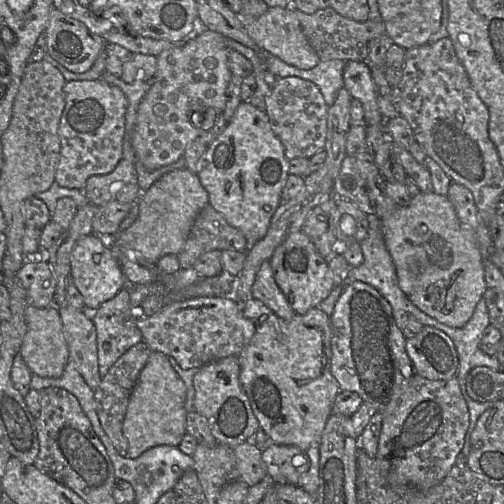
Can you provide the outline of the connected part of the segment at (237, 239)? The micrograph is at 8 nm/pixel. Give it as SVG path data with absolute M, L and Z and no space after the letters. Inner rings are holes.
M211 205L196 217L184 247L176 255L181 269L192 268L195 261L210 251L234 250L247 252L250 243L244 234L227 223Z

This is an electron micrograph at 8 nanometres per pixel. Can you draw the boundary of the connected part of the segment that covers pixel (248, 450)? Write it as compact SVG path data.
M250 437L234 447L239 479L249 486L260 483L267 475L267 467L262 459L262 449Z

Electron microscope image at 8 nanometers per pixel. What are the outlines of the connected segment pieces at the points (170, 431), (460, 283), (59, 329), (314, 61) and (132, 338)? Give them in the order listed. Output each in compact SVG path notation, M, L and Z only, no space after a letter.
M152 351L139 374L123 421L123 434L128 442L127 457L135 459L159 445L178 446L187 433L187 388L165 354Z
M434 191L430 193L420 192L411 198L408 205L397 206L388 217L381 219L381 230L385 246L389 251L395 265L399 287L405 293L407 298L422 312L436 319L437 321L454 328L463 327L472 317L477 303L483 297L486 290L484 264L475 231L459 221L454 206L449 200L448 196L436 194Z
M27 305L25 309L27 331L22 341L20 354L32 374L46 378L62 375L69 359L69 349L63 332L63 324L56 306L36 308Z
M269 7L266 13L257 18L241 18L241 22L250 38L260 50L265 50L278 57L288 65L301 70L310 70L316 67L320 58L310 46L303 34L294 8Z
M123 288L113 298L89 312L96 328L98 366L101 377L132 346L142 342L135 323L136 310L129 301L130 288Z

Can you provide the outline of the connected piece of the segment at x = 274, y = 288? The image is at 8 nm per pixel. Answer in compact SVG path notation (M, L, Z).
M269 261L263 262L257 272L251 297L261 301L282 319L290 320L296 315L276 284Z

